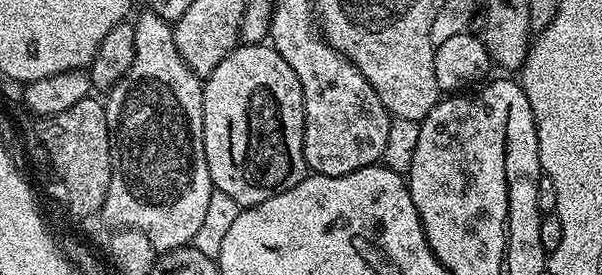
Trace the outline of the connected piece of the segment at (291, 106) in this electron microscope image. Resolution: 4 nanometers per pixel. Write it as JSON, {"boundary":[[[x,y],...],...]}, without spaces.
{"boundary":[[[240,44],[213,68],[213,72],[206,75],[203,82],[203,147],[205,148],[205,160],[209,164],[209,176],[214,189],[225,192],[230,199],[235,200],[240,208],[256,206],[261,200],[269,200],[269,196],[284,194],[289,188],[293,188],[308,173],[307,161],[303,155],[303,93],[301,92],[301,80],[297,80],[297,72],[285,64],[285,60],[270,44]]]}

